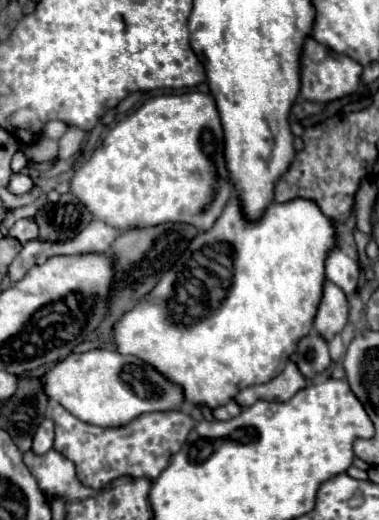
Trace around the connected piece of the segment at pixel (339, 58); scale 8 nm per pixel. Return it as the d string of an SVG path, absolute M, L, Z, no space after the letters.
M312 37L306 39L304 43L304 53L302 53L302 87L300 93L310 99L310 101L320 101L328 103L334 99L340 99L344 95L350 95L360 81L362 65L350 59L348 55L340 55L320 43L316 43Z

